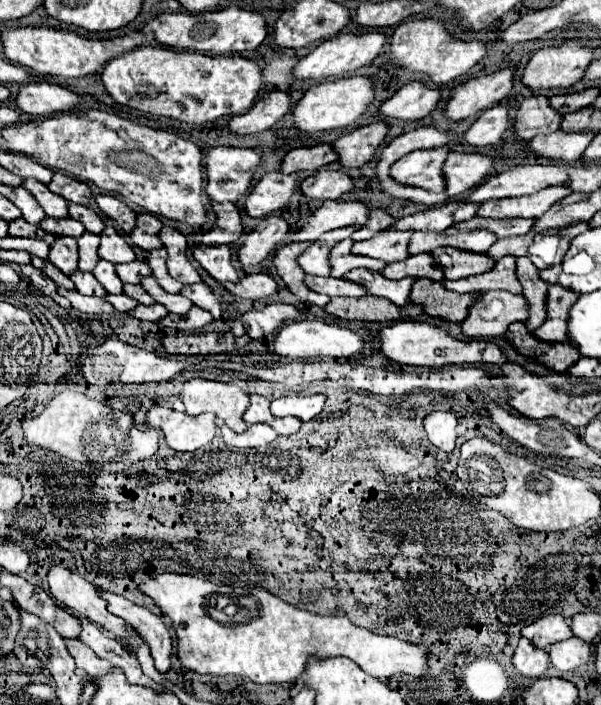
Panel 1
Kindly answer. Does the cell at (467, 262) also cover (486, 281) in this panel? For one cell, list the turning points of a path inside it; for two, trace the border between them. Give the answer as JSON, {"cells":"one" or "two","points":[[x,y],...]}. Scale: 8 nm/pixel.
{"cells":"two","points":[[445,278],[458,280],[488,273],[488,271],[494,269],[497,260]]}

